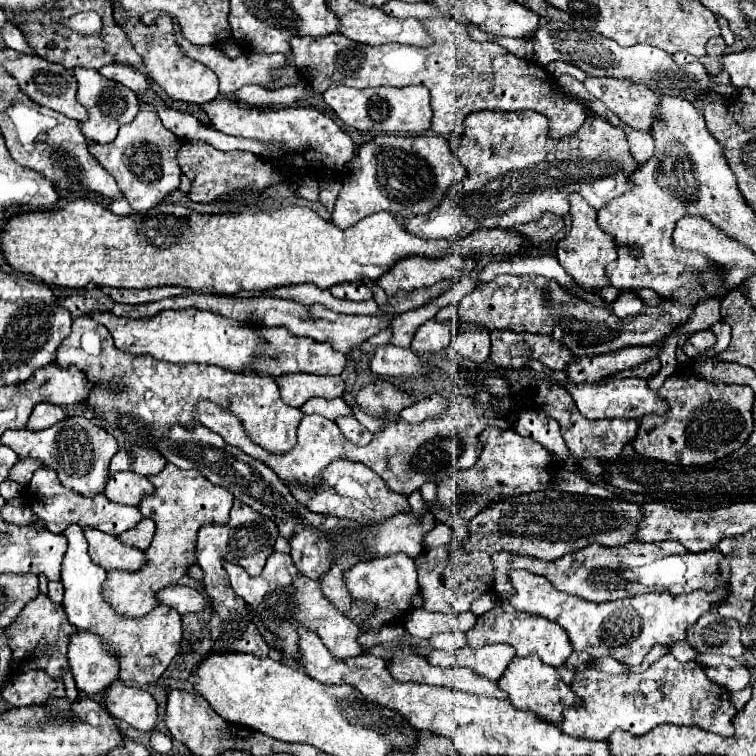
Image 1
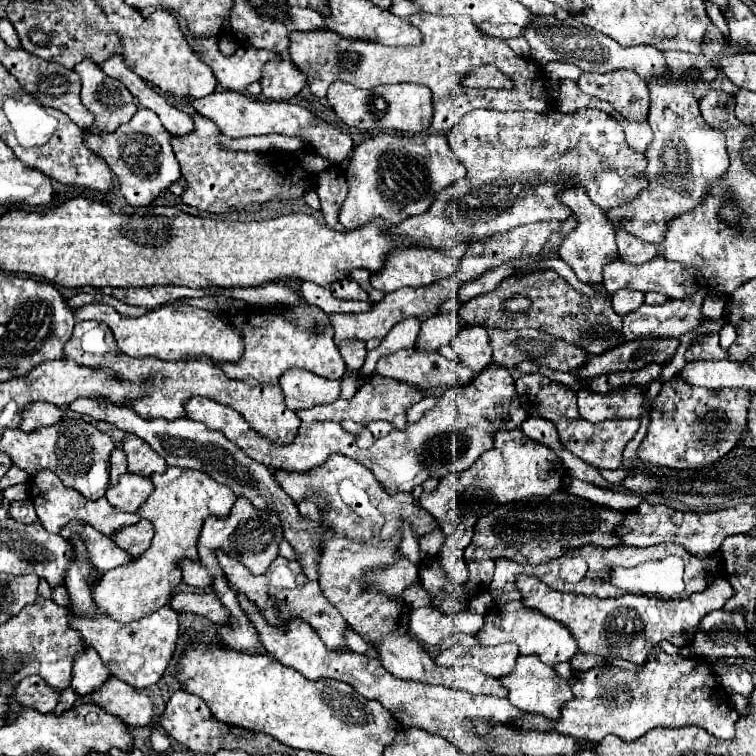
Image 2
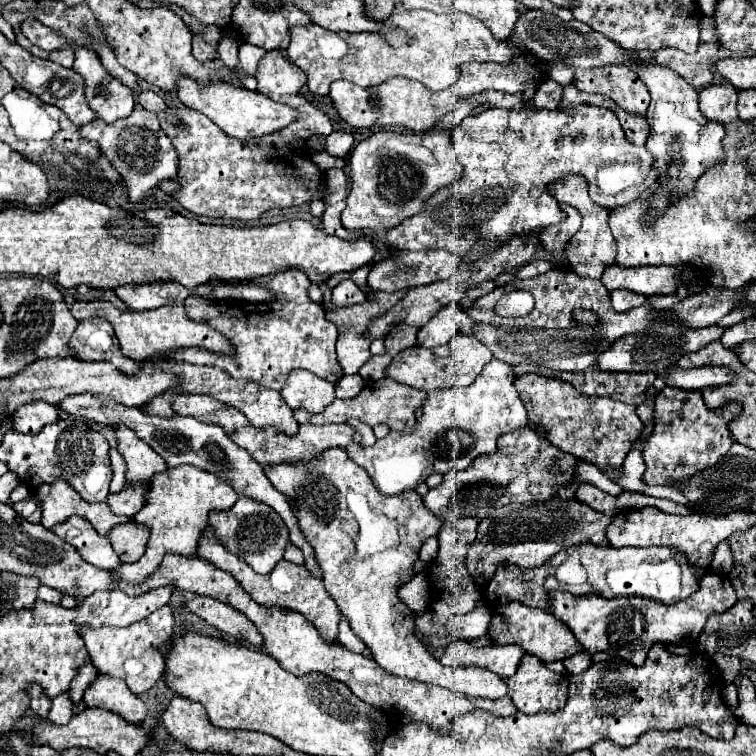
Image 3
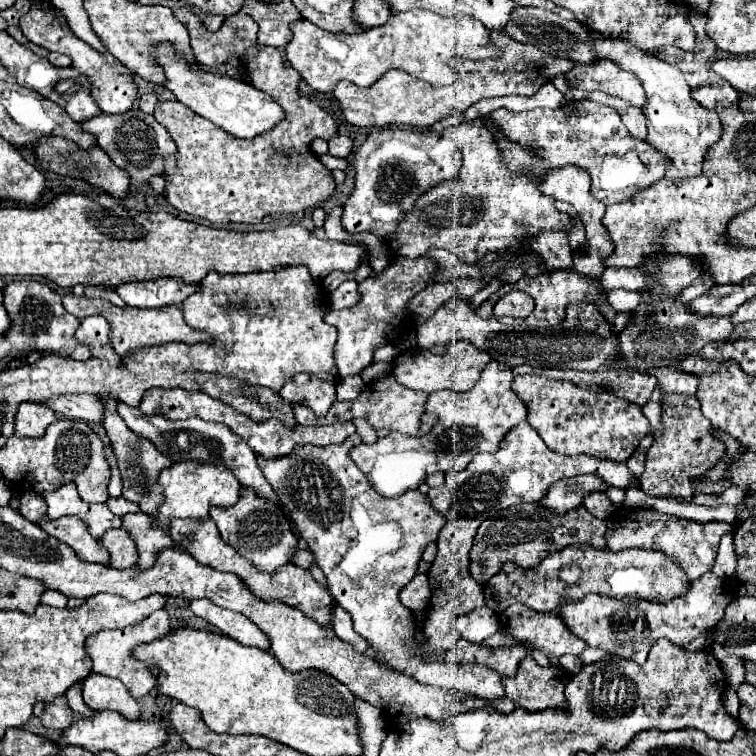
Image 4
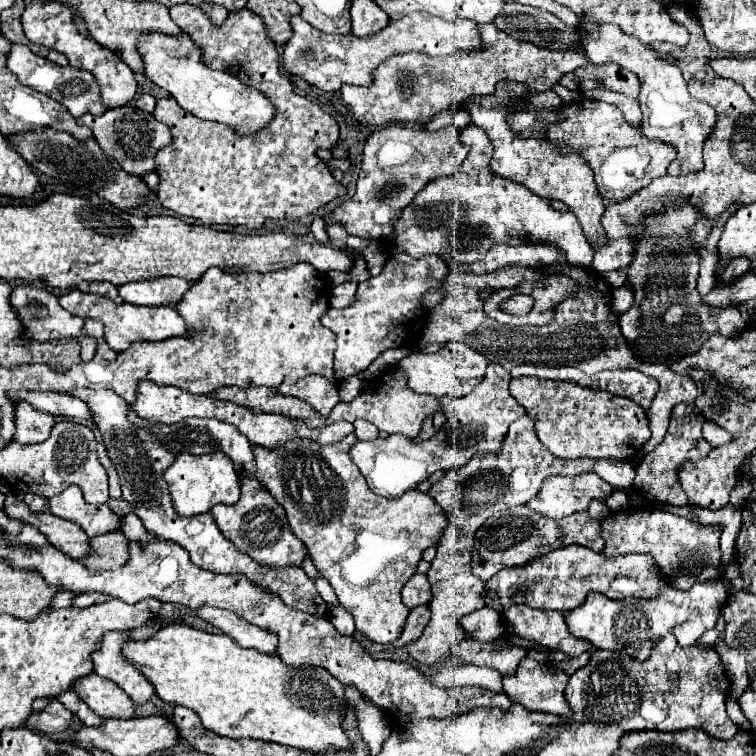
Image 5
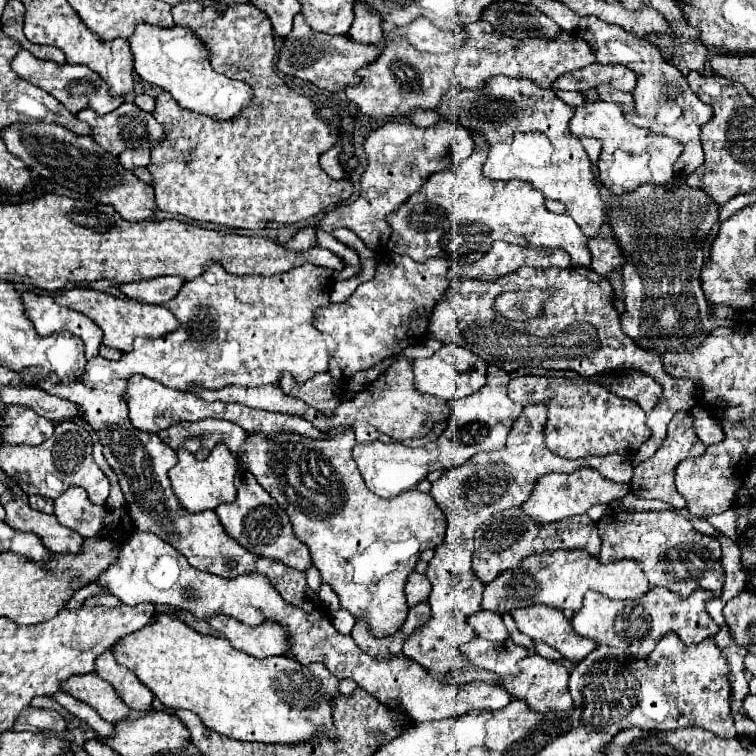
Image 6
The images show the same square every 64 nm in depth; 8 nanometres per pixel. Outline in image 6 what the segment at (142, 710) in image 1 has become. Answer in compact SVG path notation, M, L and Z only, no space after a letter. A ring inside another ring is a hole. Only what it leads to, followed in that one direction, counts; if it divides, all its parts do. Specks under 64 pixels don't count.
M98 674L70 676L70 680L60 686L70 696L90 704L106 722L118 722L128 718L128 706L116 698L114 688Z

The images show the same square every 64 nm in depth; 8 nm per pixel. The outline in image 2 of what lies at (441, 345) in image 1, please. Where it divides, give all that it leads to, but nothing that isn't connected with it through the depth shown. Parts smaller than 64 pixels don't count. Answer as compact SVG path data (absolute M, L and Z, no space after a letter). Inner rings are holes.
M456 310L436 314L422 324L416 346L418 348L424 346L424 350L438 350L444 344L450 344L450 340L460 332L462 326L464 320L460 320L460 314Z

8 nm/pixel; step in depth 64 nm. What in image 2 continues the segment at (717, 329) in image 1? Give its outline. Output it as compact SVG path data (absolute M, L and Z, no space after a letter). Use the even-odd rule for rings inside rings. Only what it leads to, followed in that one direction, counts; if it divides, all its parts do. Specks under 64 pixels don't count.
M726 324L718 334L720 334L720 346L722 348L730 348L734 344L736 336L738 336L738 328L732 326L732 324Z

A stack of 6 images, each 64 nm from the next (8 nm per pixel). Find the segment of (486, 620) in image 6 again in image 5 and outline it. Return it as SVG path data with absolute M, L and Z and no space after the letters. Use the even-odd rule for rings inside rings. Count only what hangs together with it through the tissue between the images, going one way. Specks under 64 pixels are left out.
M488 606L464 616L462 624L464 624L468 636L474 640L480 640L480 642L492 642L506 634L506 624L504 624L502 614L498 614L496 610L488 608Z

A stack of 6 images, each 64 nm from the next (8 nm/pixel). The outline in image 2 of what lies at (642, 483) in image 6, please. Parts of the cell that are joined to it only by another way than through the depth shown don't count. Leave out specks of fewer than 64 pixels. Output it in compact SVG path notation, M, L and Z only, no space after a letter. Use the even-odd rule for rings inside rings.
M680 378L664 382L654 400L648 434L638 448L638 458L646 464L674 470L704 468L740 444L740 436L746 428L746 410L748 392L742 388L724 388L714 396L710 390L688 386Z

